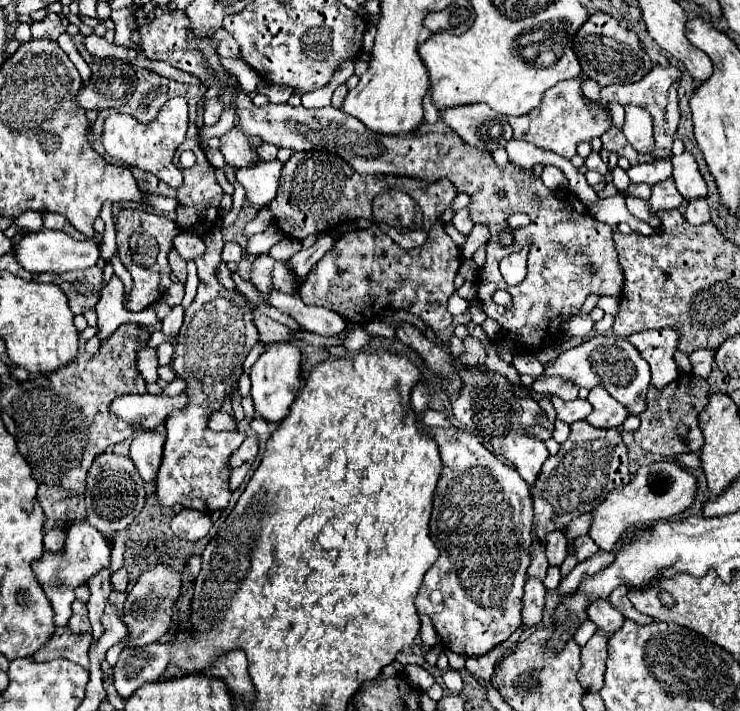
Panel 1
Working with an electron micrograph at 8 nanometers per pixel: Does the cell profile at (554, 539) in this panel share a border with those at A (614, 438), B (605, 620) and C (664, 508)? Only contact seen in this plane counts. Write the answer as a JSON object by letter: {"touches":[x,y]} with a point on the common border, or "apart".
{"A":{"touches":[545,544]},"B":"apart","C":"apart"}

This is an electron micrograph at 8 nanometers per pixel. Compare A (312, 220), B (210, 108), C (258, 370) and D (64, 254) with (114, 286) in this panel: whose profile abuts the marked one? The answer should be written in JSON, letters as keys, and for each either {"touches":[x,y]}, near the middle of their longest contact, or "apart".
{"A":"apart","B":"apart","C":"apart","D":"apart"}

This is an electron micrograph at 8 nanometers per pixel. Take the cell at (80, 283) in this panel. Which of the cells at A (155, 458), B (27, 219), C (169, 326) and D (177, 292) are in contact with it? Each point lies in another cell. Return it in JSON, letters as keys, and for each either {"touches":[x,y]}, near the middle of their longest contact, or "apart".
{"A":"apart","B":"apart","C":"apart","D":"apart"}

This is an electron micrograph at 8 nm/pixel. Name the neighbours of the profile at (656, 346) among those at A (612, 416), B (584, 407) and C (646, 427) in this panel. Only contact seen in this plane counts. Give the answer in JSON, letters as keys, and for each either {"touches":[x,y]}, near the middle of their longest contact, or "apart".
{"A":"apart","B":"apart","C":{"touches":[664,385]}}

